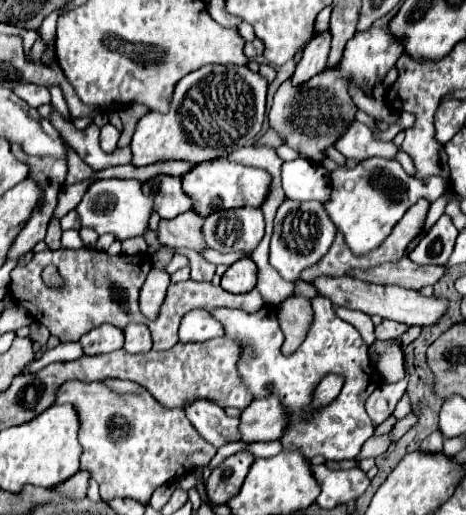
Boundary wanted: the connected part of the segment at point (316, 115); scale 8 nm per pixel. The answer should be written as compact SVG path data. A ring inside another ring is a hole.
M386 27L356 33L346 43L342 63L338 63L338 67L328 67L302 85L294 85L292 77L280 85L270 109L270 127L282 137L284 145L298 151L300 157L322 163L326 159L326 149L334 147L334 143L342 137L342 131L356 121L358 107L354 107L354 101L350 99L350 83L354 81L364 93L372 91L376 83L384 81L400 55L402 45L386 31Z

